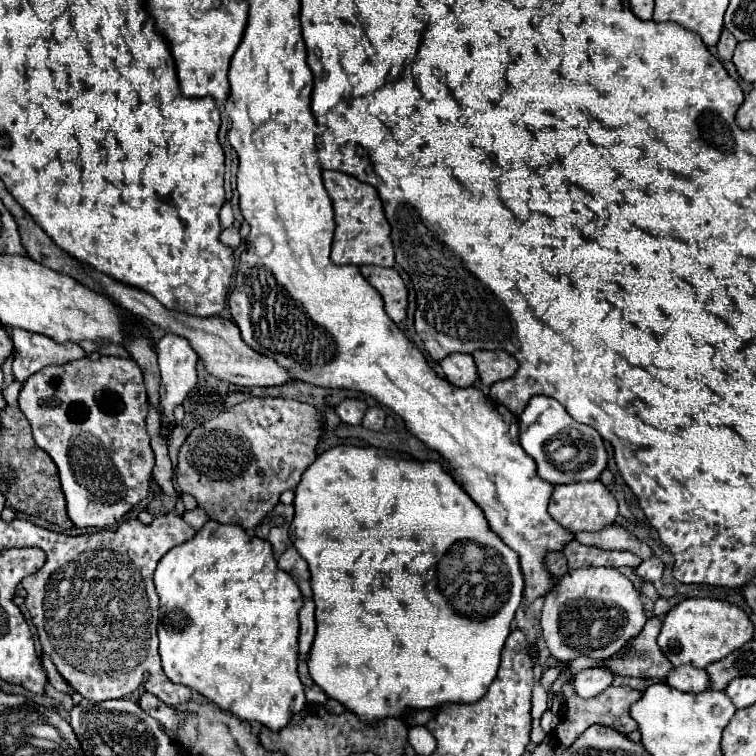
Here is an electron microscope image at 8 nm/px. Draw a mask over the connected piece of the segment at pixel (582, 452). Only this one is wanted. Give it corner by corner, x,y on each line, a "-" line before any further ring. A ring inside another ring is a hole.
534,396
526,410
520,416
520,444
522,448
536,460
538,464
538,474
546,478
550,484
570,484
570,482
586,482
586,480
598,480
602,470
606,468
608,454
604,450
604,440
602,436
586,426
578,424
558,400
548,398
548,396
-
562,446
576,446
578,456
576,456
576,466
560,466
552,460
552,454
562,448

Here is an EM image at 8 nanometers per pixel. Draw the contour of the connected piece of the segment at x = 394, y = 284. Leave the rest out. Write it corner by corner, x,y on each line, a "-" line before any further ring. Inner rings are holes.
360,266
360,272
384,298
384,308
388,316
394,322
402,322
406,318
408,308
408,290
400,274
394,268
380,266

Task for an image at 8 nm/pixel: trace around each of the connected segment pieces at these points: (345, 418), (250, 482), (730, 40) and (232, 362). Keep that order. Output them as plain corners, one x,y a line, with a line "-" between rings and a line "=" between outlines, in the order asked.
348,398
344,402
340,402
338,406
334,406
334,412
338,414
338,418
344,422
344,424
360,424
362,422
362,416
366,412
366,402
362,400
356,400
356,398
=
250,398
244,400
210,422
194,428
178,452
176,484
182,494
192,494
206,514
222,524
242,526
252,532
264,516
278,504
284,490
294,490
302,472
316,460
316,444
324,430
320,414
314,406
284,398
=
722,30
722,36
720,36
720,42
718,42
718,56
722,60
730,60
732,58
732,52
734,52
734,46
736,46
736,38
728,32
728,30
=
86,266
86,272
92,274
92,278
98,278
102,288
106,288
106,292
110,294
110,298
116,300
126,310
130,310
134,316
142,316
142,318
150,320
152,324
160,326
162,330
186,338
190,342
190,346
194,348
194,352
204,360
206,370
212,376
228,380
236,386
280,386
280,384
286,384
286,382
292,380
288,370
278,366
272,358
266,358
266,356
256,354
254,350
250,350
250,346
246,346
246,342
242,342
240,330
232,320
226,320
226,318
220,318
220,316
200,318
200,316
192,316
192,314
184,314
184,312
166,310
154,296
150,296
150,294
146,294
138,288
120,284
120,282
108,278
106,274
100,274
100,272
96,272
88,266

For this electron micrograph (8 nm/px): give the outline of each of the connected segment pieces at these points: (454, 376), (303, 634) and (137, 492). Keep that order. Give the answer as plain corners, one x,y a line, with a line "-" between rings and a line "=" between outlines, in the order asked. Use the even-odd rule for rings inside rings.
456,352
450,354
448,358
444,358
440,362
444,376
450,384
458,386
458,388
468,388
476,382
478,374
476,374
476,364
472,354
464,354
464,352
=
304,598
304,606
300,608
300,654
302,656
308,656
314,634
316,634
314,602
312,602
312,598
=
100,356
98,360
78,358
60,366
60,388
54,368
40,370
30,376
20,392
20,408
30,420
34,442
50,454
58,466
62,490
68,504
68,516
78,528
106,528
122,520
122,516
148,494
148,484
154,468
154,452
146,432
148,396
142,370
132,358

